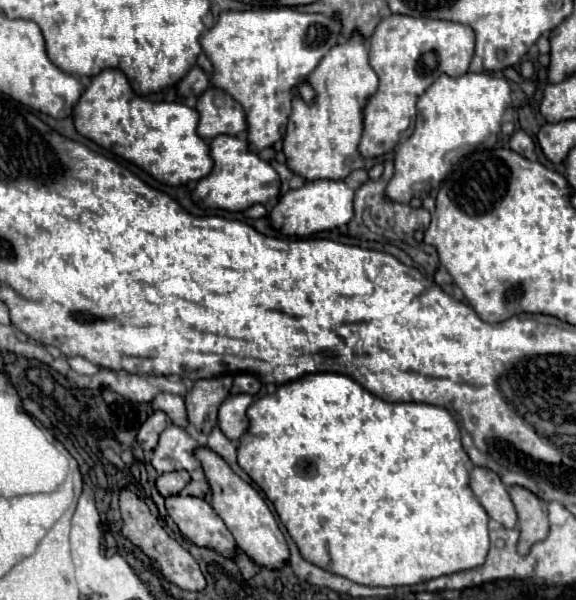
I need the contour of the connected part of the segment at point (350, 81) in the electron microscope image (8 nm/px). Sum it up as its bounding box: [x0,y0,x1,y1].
[284,32,378,180]

